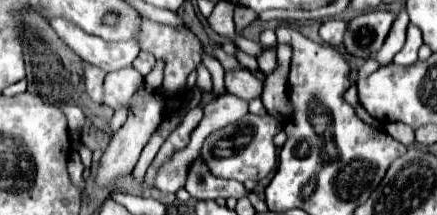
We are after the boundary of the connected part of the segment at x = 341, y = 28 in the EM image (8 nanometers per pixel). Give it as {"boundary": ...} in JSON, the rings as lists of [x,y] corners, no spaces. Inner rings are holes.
{"boundary":[[[329,19],[329,21],[321,23],[321,27],[319,27],[319,37],[321,37],[327,45],[341,47],[341,45],[343,45],[345,27],[347,27],[347,23],[345,23],[345,21],[339,21],[339,19]]]}

